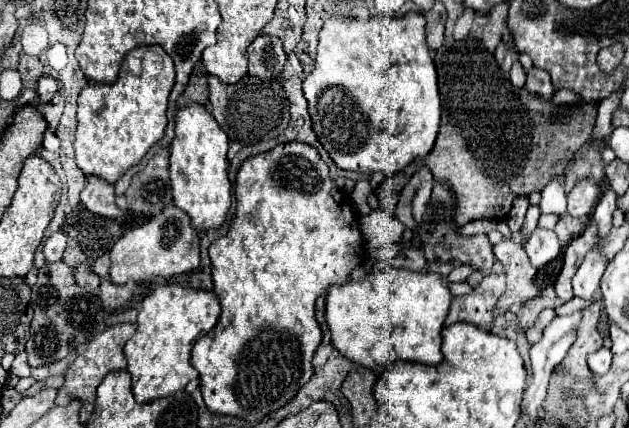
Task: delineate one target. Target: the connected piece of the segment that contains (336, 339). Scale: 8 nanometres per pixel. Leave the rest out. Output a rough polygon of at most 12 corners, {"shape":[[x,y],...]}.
{"shape":[[382,270],[332,286],[332,346],[364,368],[436,366],[452,294]]}

